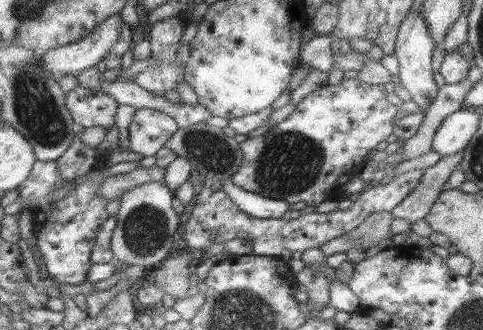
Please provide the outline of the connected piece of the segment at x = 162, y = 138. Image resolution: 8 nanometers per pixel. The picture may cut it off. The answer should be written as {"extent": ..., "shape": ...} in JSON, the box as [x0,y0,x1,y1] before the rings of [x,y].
{"extent":[129,108,180,156],"shape":[[[141,108],[129,126],[131,151],[146,156],[155,156],[164,152],[165,147],[178,132],[180,126],[176,118],[153,108]]]}

